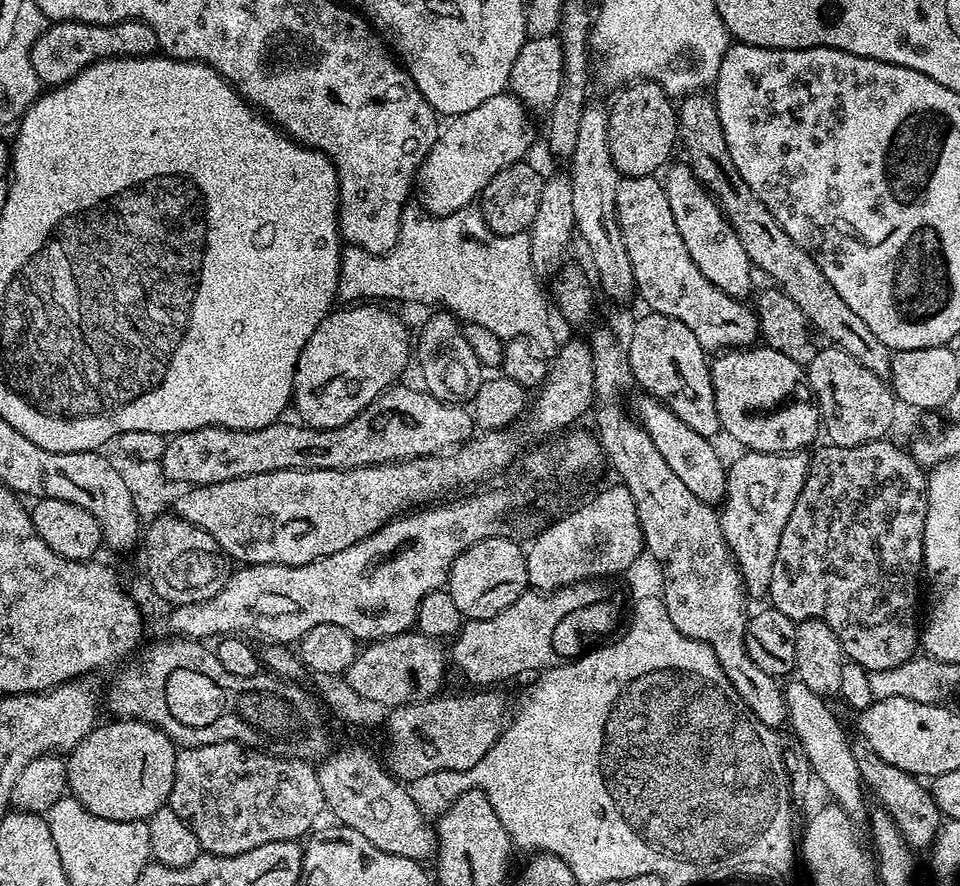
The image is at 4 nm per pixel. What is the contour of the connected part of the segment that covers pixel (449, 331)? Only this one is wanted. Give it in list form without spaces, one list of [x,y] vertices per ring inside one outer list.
[[[447,310],[436,313],[420,328],[420,337],[414,340],[414,360],[420,363],[423,387],[443,404],[467,405],[478,394],[478,386],[486,378],[486,369],[478,354],[470,350],[461,321]]]

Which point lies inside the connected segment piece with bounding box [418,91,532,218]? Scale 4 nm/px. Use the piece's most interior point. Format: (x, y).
(472, 148)

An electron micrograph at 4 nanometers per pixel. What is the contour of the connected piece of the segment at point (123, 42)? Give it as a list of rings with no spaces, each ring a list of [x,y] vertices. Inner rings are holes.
[[[58,20],[49,23],[44,33],[32,47],[34,74],[38,74],[41,85],[59,86],[70,82],[84,68],[99,60],[113,60],[119,56],[154,56],[160,43],[144,20],[123,20],[113,24],[87,24],[77,20]]]

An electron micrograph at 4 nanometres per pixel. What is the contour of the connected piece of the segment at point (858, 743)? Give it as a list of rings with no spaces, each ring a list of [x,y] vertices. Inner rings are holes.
[[[863,738],[855,739],[852,743],[851,754],[858,765],[859,773],[862,774],[867,791],[876,795],[875,803],[884,808],[894,818],[898,830],[904,841],[913,850],[927,849],[936,838],[936,831],[942,823],[942,817],[938,806],[934,802],[931,791],[924,788],[919,779],[898,770],[898,766],[890,766],[884,759],[878,758],[878,754]]]

